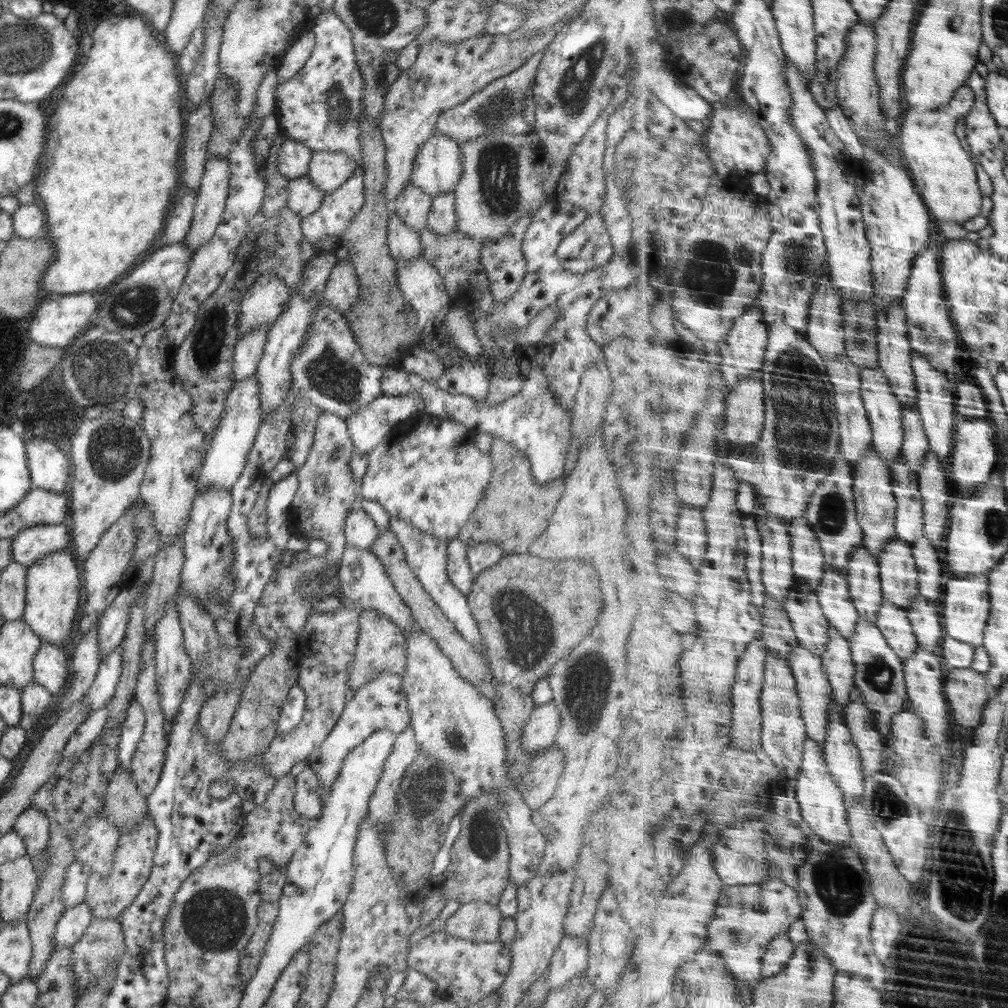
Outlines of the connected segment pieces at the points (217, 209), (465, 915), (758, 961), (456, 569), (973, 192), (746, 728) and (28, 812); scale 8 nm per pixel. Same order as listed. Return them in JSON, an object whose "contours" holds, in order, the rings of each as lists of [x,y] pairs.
{"contours":[[[[210,156],[198,188],[198,198],[194,204],[194,216],[190,228],[183,238],[189,250],[200,248],[214,236],[216,227],[222,220],[230,192],[229,161],[224,156]]],[[[476,901],[461,903],[454,914],[439,921],[439,924],[451,935],[464,940],[496,942],[503,916],[498,905]]],[[[778,878],[770,879],[760,884],[747,884],[738,887],[726,886],[722,898],[719,900],[719,907],[716,909],[715,919],[709,927],[709,941],[707,945],[714,952],[722,952],[723,961],[727,968],[734,972],[735,979],[739,981],[739,988],[743,989],[743,1003],[749,1007],[753,1003],[755,989],[759,986],[763,974],[763,962],[767,955],[771,942],[783,932],[791,930],[791,926],[799,920],[803,920],[804,907],[799,900],[799,891],[787,880]]],[[[458,538],[448,540],[446,547],[446,572],[450,583],[467,596],[475,576],[467,562],[467,546]]],[[[966,86],[942,110],[924,111],[922,108],[911,107],[901,127],[900,146],[903,156],[936,222],[948,220],[964,224],[982,214],[984,194],[978,184],[976,160],[969,150],[969,144],[960,140],[960,118],[966,118],[975,104],[976,92]]],[[[763,638],[750,644],[746,654],[739,662],[738,680],[735,686],[735,719],[733,724],[734,745],[745,751],[757,751],[763,748],[763,690],[767,680],[767,660],[769,649]]],[[[32,806],[23,810],[14,822],[12,830],[24,841],[27,854],[31,860],[32,857],[41,855],[41,852],[47,848],[49,841],[49,820]]]]}

